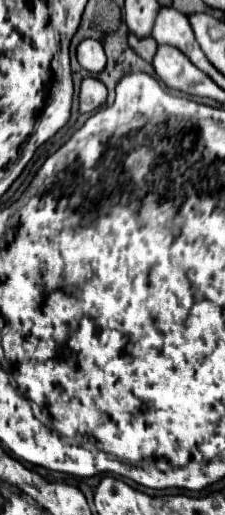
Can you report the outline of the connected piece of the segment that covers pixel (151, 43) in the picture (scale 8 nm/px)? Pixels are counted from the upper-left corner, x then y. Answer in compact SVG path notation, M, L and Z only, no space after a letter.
M129 33L129 45L131 45L131 49L133 49L139 57L143 57L145 61L151 61L153 55L157 53L157 41L155 41L153 37L143 37L143 39L139 39L135 33Z

